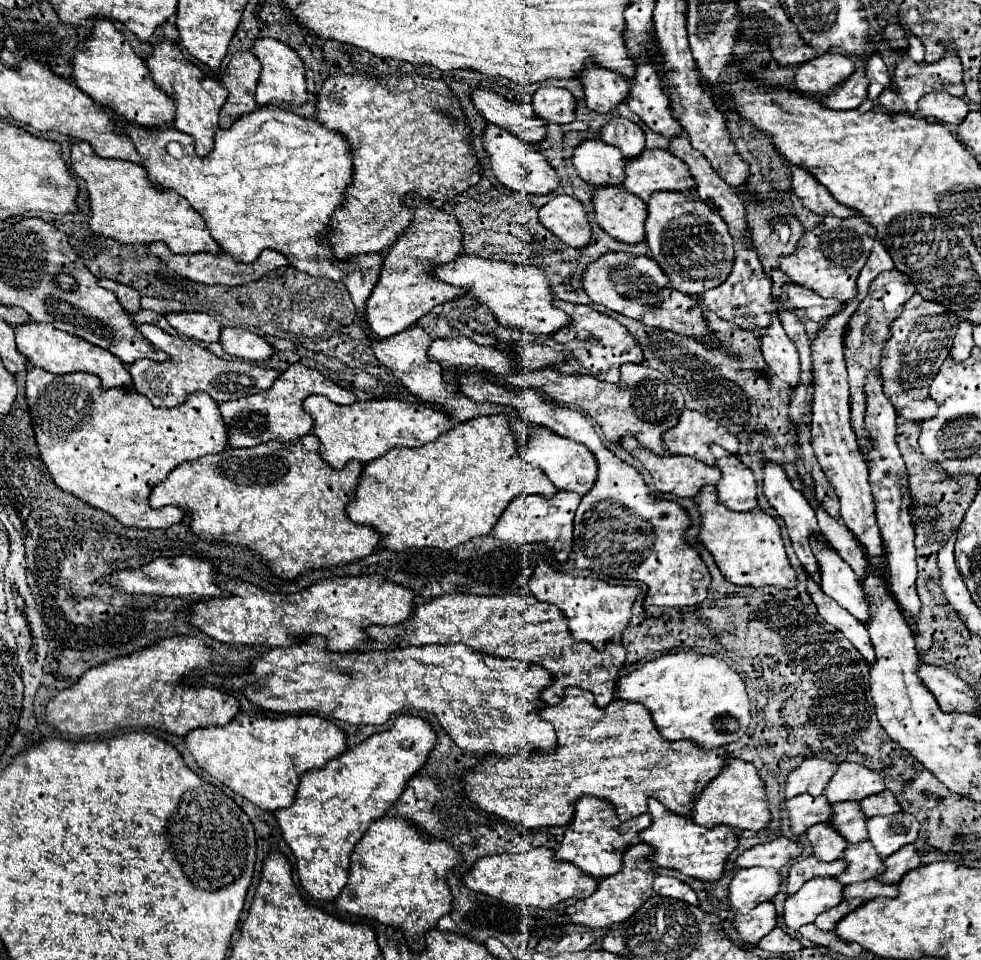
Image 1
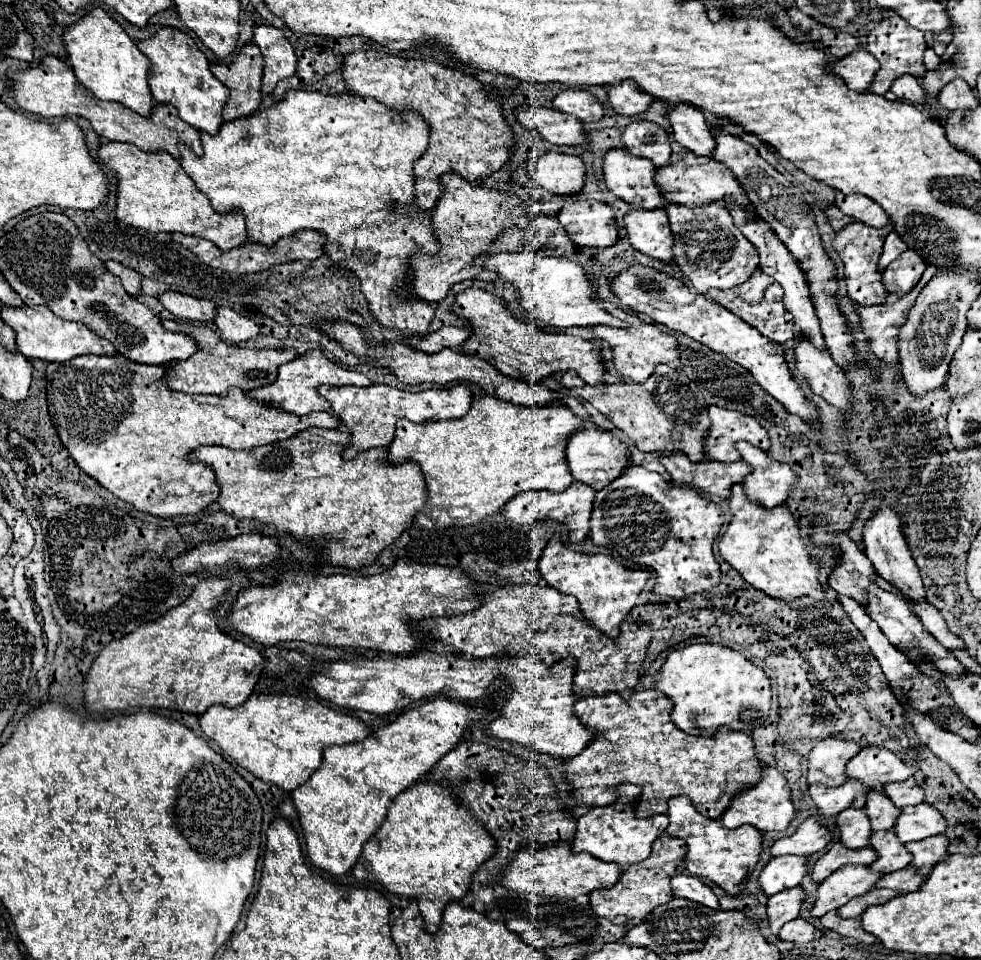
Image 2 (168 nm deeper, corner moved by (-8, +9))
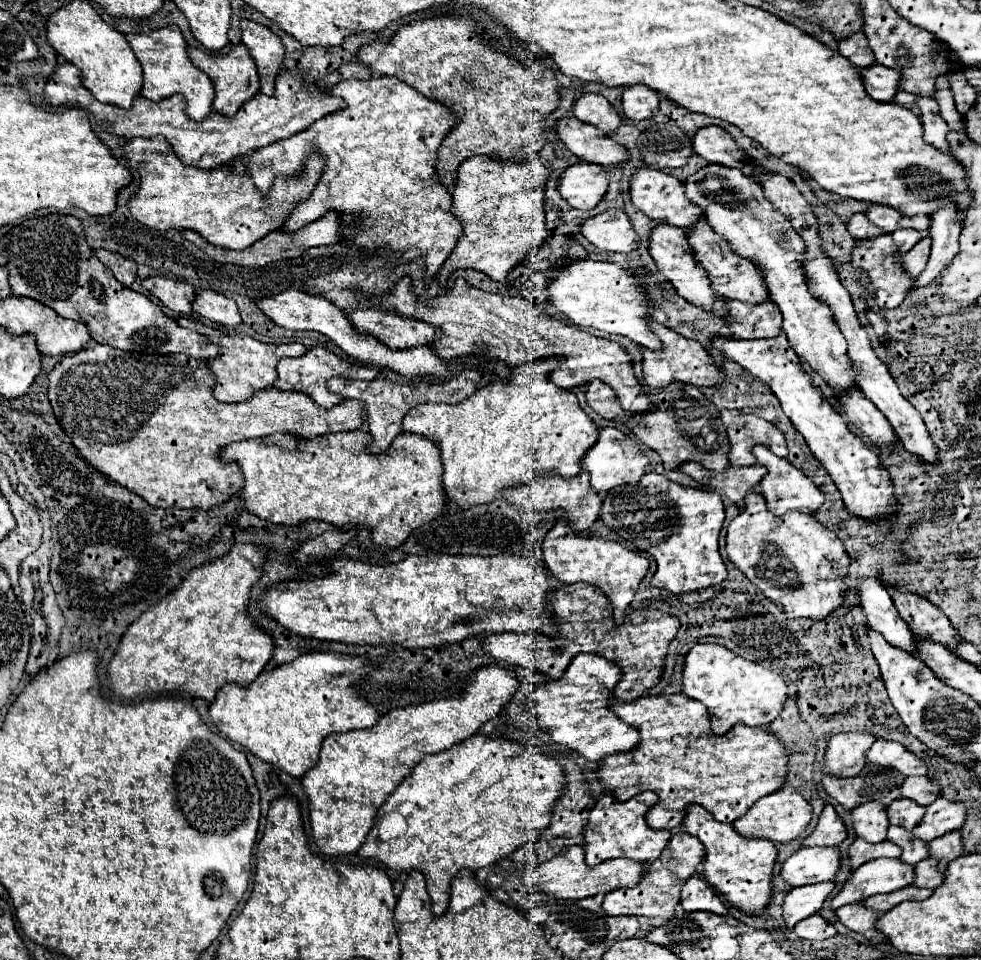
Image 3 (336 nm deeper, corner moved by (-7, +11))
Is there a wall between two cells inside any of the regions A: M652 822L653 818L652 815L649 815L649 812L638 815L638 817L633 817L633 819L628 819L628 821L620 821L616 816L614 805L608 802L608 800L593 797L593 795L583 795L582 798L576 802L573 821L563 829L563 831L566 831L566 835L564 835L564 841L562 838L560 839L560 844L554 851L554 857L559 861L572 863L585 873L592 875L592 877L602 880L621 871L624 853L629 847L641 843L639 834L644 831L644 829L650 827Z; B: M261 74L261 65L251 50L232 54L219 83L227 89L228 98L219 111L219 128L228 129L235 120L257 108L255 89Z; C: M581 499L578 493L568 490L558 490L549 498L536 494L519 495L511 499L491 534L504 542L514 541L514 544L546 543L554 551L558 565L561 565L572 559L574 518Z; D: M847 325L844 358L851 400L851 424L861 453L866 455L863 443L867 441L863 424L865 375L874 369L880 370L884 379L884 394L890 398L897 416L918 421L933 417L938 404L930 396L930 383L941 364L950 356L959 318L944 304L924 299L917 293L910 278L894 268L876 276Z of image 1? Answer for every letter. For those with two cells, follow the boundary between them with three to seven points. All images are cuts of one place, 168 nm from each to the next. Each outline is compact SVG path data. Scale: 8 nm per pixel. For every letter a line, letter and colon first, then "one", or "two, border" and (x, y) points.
A: one
B: one
C: one
D: two, border (916, 291), (903, 304), (902, 310), (889, 325), (889, 335), (880, 351), (879, 369)

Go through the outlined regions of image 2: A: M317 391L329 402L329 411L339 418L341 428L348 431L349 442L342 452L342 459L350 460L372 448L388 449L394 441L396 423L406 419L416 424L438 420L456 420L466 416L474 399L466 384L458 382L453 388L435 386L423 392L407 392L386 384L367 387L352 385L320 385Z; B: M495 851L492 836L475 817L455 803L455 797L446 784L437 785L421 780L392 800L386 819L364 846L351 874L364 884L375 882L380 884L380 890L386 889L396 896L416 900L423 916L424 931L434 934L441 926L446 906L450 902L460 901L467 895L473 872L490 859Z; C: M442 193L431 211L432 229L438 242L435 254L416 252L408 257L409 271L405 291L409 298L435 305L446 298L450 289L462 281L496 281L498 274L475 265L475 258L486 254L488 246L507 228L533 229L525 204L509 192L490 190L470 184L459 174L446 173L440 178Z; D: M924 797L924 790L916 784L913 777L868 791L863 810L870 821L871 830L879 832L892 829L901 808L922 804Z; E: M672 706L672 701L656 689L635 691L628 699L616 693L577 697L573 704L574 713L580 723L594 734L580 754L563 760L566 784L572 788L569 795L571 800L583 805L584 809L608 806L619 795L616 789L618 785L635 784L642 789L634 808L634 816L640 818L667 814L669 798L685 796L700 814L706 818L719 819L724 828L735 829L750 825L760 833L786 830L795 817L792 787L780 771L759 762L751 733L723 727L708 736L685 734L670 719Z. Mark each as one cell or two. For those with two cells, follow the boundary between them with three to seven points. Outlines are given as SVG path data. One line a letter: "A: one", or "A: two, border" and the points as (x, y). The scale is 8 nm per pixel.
A: one
B: one
C: one
D: two, border (879, 788), (889, 799), (900, 809)
E: two, border (762, 764), (759, 767), (760, 776), (758, 781), (740, 789), (731, 798), (719, 819)

